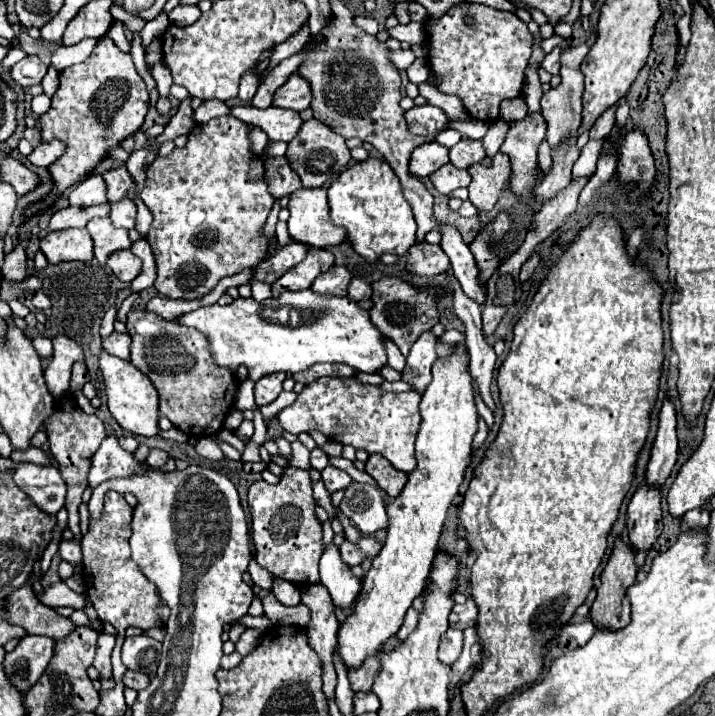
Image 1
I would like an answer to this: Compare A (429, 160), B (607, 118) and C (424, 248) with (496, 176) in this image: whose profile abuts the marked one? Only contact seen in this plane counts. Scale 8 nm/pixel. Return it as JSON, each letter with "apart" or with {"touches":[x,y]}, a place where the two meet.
{"A":"apart","B":"apart","C":"apart"}

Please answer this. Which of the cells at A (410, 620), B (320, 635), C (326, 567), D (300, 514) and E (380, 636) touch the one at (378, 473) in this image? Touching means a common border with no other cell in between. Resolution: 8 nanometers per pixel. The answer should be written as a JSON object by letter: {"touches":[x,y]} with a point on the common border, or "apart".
{"A":"apart","B":"apart","C":"apart","D":"apart","E":{"touches":[402,488]}}

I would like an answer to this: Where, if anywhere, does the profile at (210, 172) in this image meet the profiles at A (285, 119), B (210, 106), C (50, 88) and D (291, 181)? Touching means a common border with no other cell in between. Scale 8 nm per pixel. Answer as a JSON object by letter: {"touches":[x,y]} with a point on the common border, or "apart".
{"A":{"touches":[239,118]},"B":{"touches":[212,118]},"C":"apart","D":{"touches":[266,180]}}

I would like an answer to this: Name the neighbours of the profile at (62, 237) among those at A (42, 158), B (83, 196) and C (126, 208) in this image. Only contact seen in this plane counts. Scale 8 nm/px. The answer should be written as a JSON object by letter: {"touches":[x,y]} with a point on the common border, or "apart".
{"A":"apart","B":"apart","C":"apart"}

